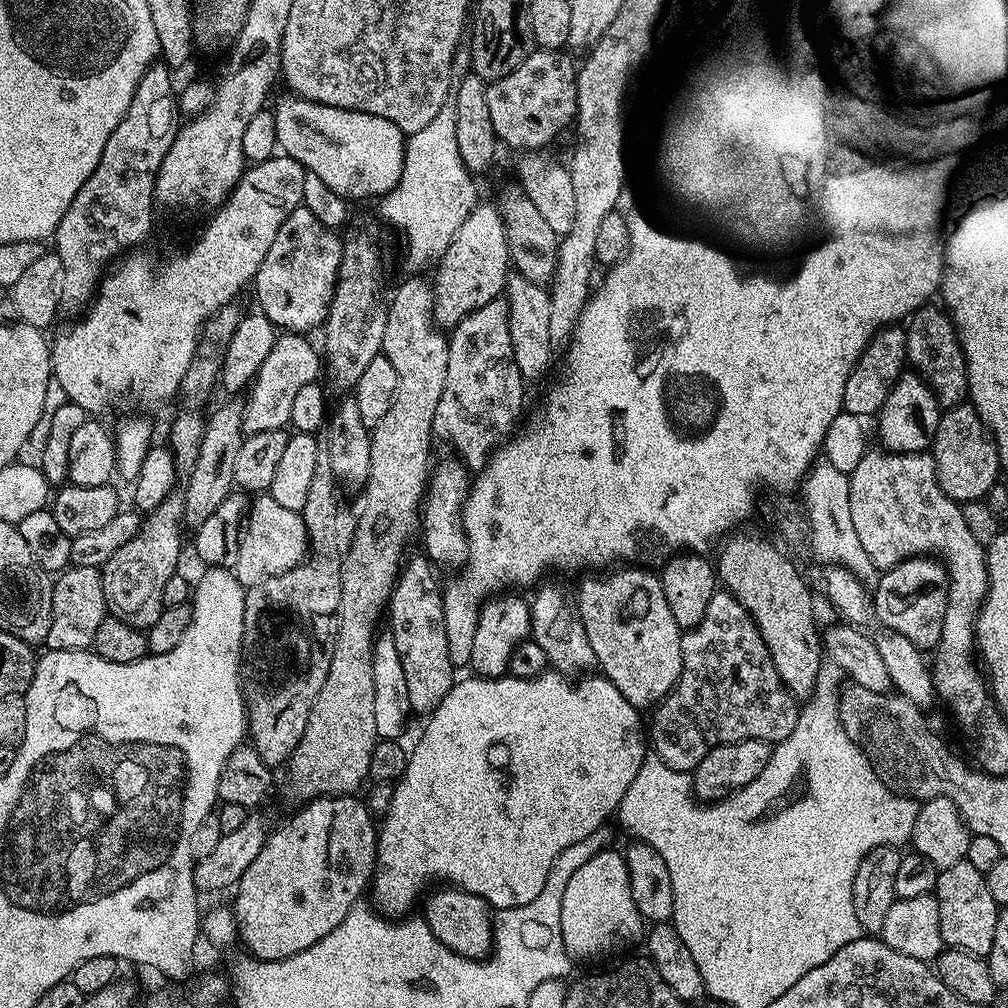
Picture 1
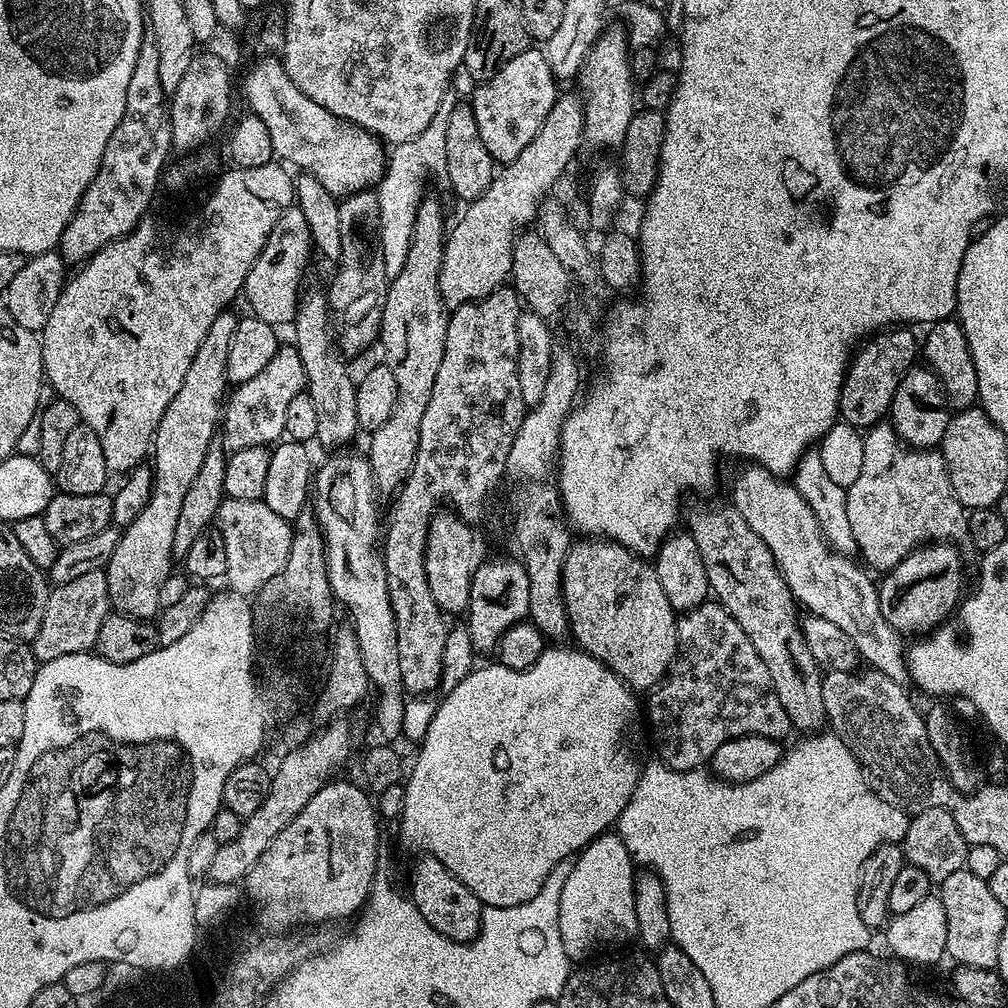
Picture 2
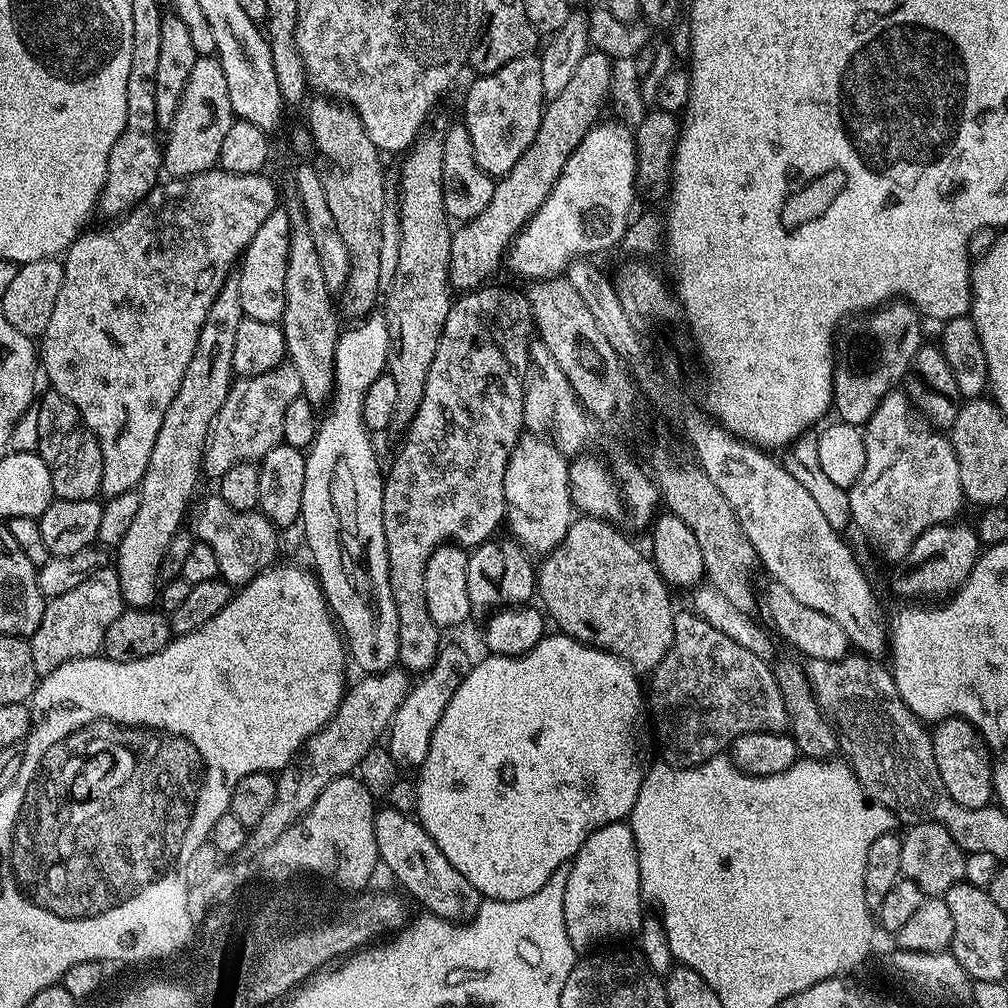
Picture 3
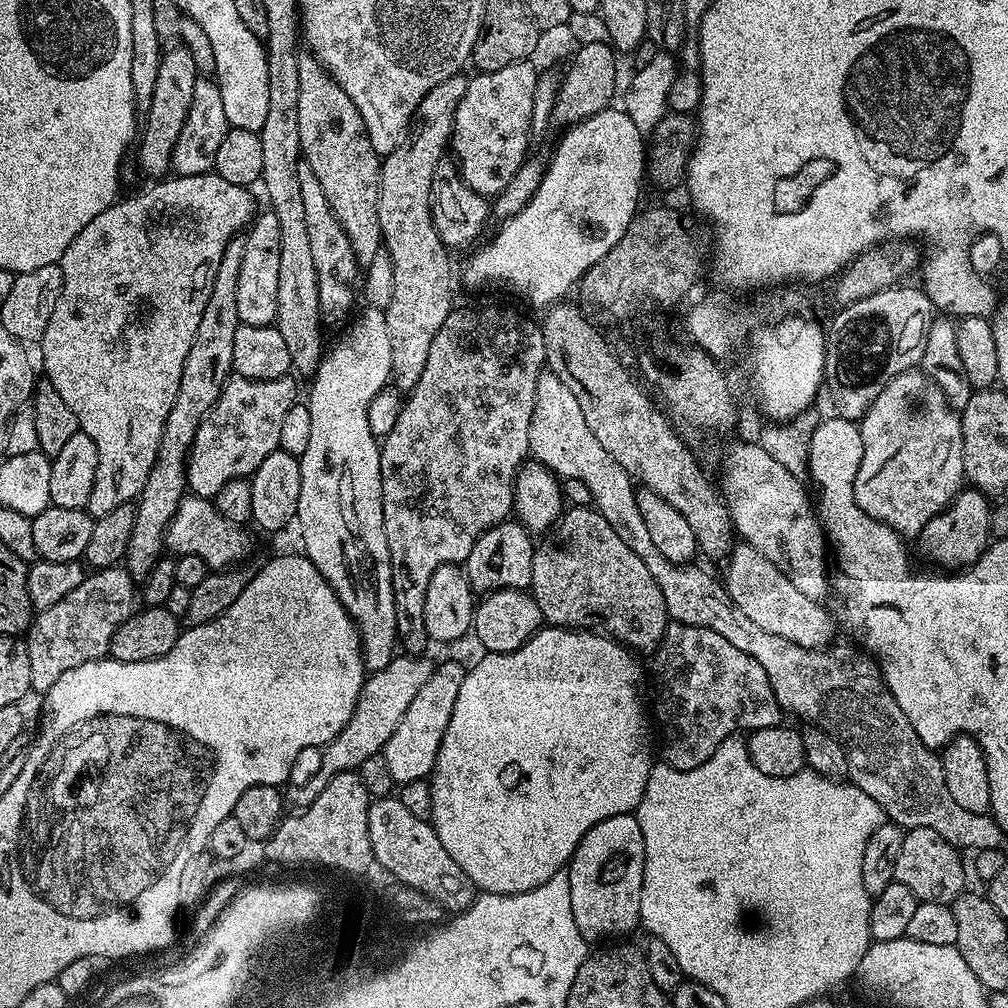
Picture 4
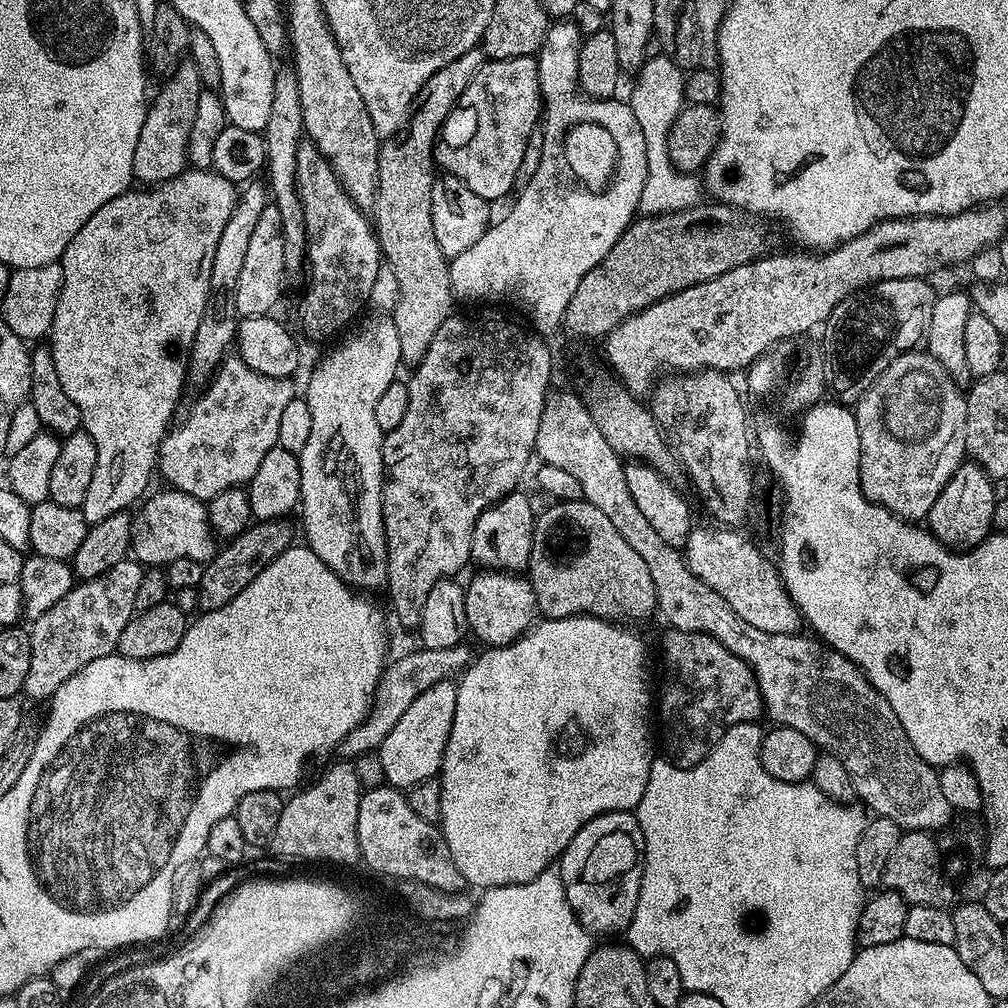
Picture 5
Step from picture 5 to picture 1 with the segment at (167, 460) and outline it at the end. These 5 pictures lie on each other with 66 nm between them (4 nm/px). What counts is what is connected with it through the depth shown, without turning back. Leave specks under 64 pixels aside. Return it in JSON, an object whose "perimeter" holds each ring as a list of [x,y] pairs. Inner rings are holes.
{"perimeter":[[[284,332],[277,335],[274,350],[266,354],[266,362],[258,370],[255,380],[247,389],[248,400],[243,401],[241,410],[242,432],[244,436],[262,434],[264,430],[287,429],[290,410],[294,407],[294,398],[302,390],[302,386],[317,383],[322,372],[322,356],[314,345],[308,341],[307,335],[299,332]]]}

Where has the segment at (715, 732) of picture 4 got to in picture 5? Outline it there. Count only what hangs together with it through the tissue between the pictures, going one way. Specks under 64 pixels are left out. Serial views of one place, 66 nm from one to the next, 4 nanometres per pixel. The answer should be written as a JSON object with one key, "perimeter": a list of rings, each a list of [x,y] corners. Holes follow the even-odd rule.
{"perimeter":[[[668,628],[664,636],[664,685],[658,688],[658,728],[664,731],[667,759],[681,768],[692,768],[712,752],[712,747],[730,730],[730,726],[750,724],[765,715],[764,699],[752,667],[738,658],[722,642],[701,632]]]}

